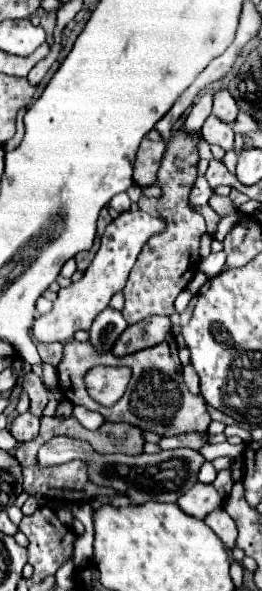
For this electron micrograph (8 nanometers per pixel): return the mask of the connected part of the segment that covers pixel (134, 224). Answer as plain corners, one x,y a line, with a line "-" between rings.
128,210
128,212
122,212
116,220
112,220
102,236
102,246
96,252
92,264
86,268
84,276
78,282
70,284
68,288
62,288
58,292
58,298
54,300
54,308
48,314
42,314
34,320
34,336
40,342
70,342
76,330
88,330
96,314
108,308
110,298
116,292
124,290
126,278
146,240
158,234
162,228
164,228
162,218
152,218
142,210
136,210
136,212

